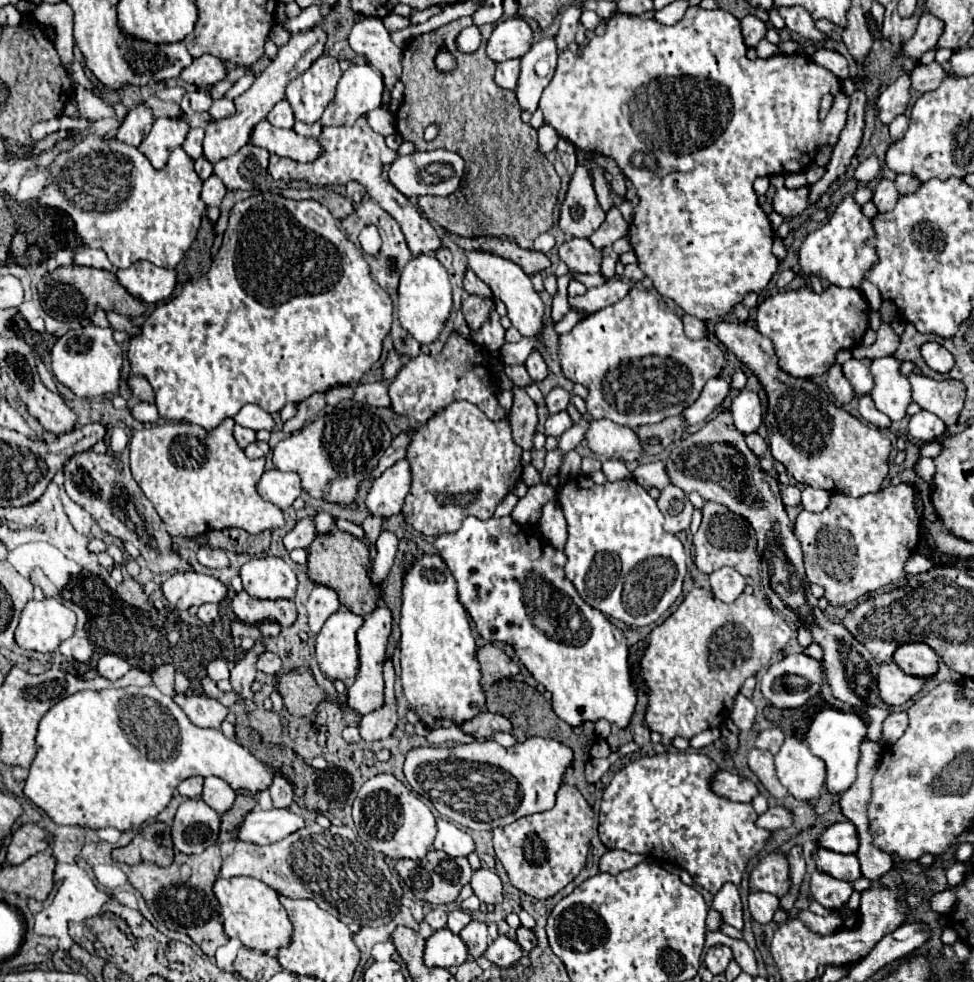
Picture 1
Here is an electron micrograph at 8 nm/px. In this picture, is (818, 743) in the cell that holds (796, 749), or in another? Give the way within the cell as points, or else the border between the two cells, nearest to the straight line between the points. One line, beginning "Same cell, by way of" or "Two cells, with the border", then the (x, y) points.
Two cells, with the border (805, 741), (810, 752), (825, 762), (825, 789)

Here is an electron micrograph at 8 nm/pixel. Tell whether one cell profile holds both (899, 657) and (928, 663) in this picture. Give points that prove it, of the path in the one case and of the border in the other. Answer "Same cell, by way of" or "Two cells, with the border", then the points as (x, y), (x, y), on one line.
Same cell, by way of (913, 658)

